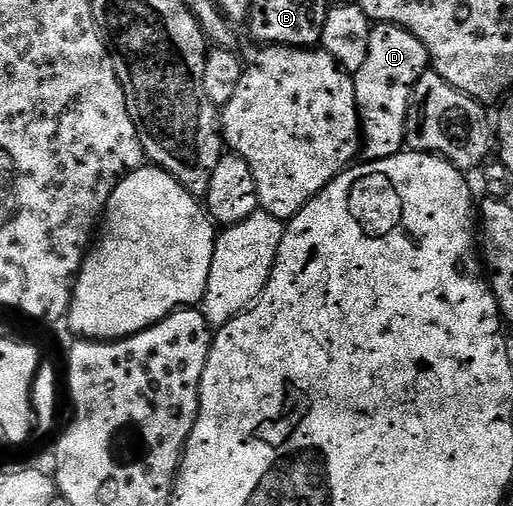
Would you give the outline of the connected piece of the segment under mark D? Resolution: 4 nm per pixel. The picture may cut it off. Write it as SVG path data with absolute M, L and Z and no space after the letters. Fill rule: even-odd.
M376 24L371 31L366 62L354 73L356 109L360 115L360 138L365 161L390 158L405 147L404 131L412 87L430 68L426 46L422 46L414 34L397 24Z

